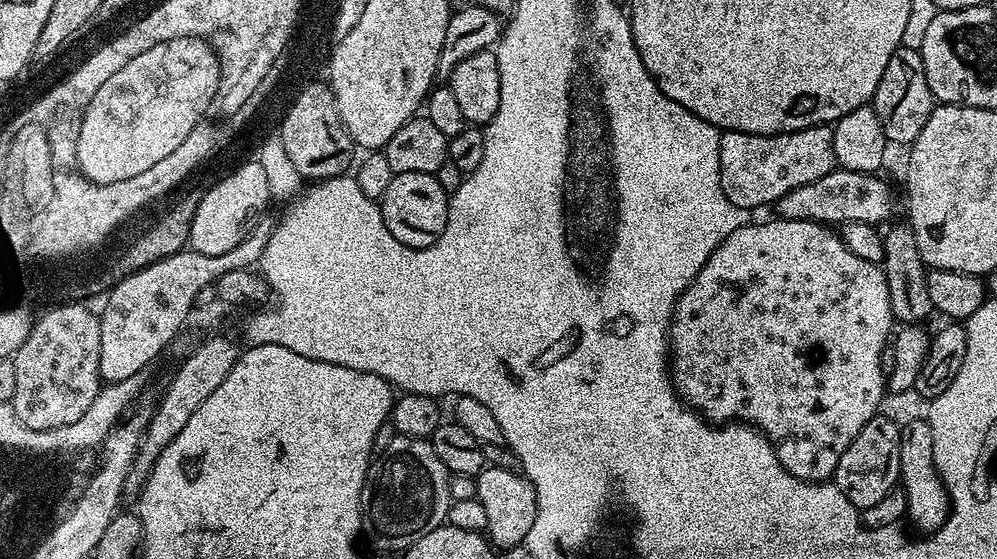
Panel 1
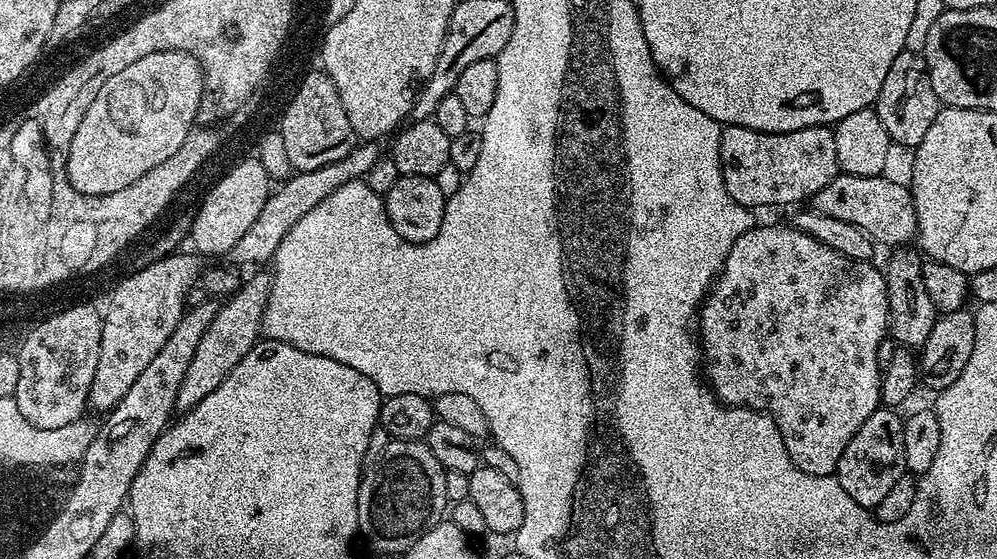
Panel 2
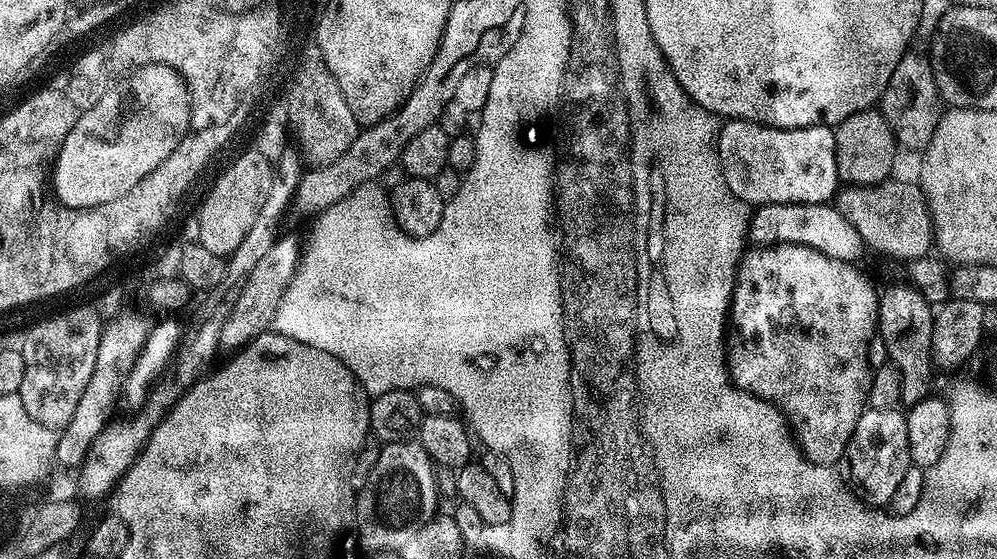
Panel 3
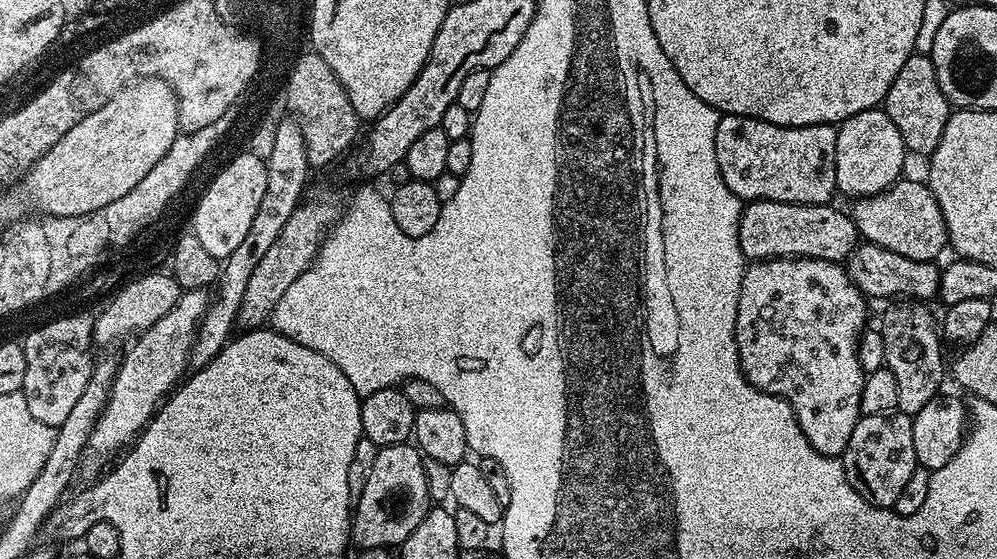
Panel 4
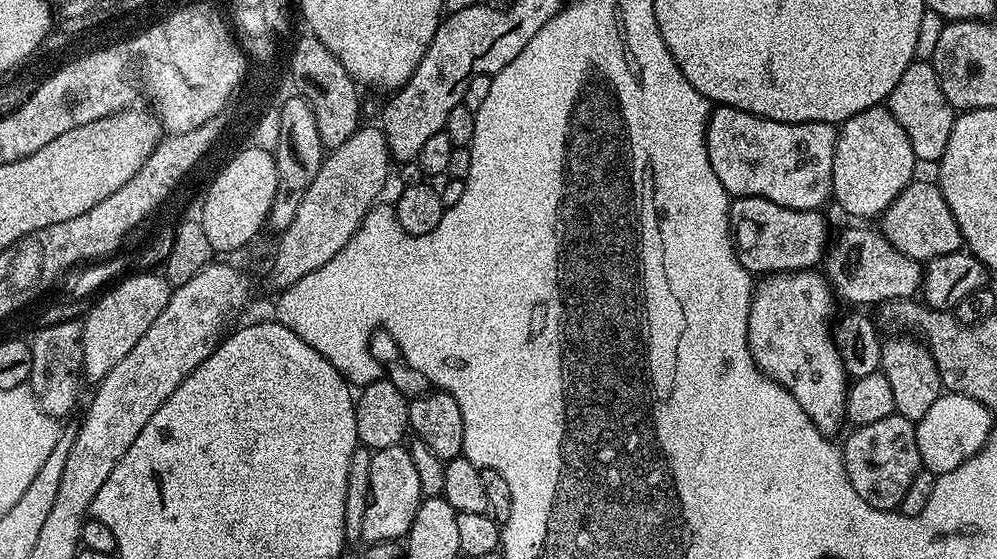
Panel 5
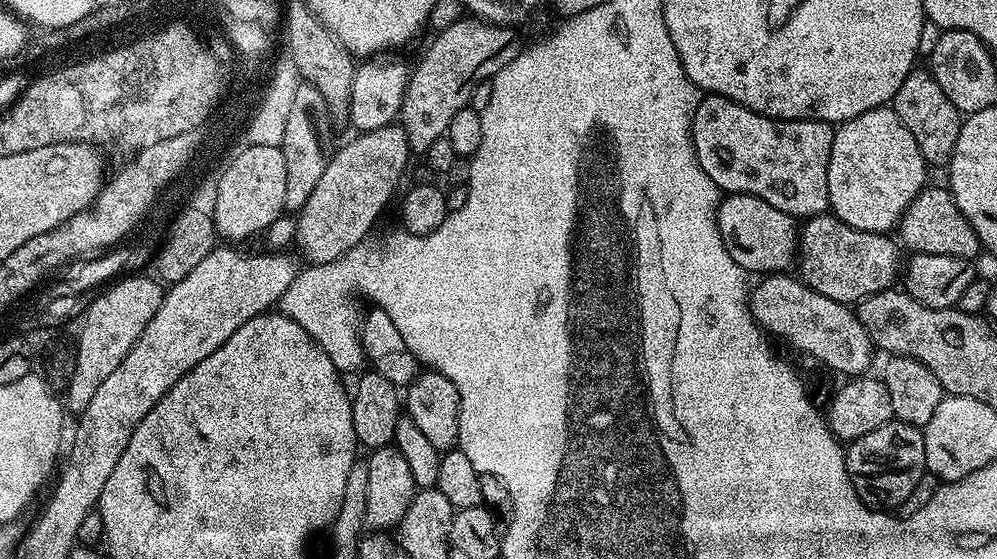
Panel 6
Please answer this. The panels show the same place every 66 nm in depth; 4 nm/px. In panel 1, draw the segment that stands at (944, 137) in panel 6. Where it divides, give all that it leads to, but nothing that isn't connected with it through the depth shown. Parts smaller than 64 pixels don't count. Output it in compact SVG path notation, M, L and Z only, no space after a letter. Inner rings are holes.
M901 47L892 55L890 62L886 62L882 82L878 82L878 90L872 95L870 104L876 109L878 122L882 122L884 137L888 141L911 145L914 138L918 138L934 107L930 82L926 82L926 70L919 51Z

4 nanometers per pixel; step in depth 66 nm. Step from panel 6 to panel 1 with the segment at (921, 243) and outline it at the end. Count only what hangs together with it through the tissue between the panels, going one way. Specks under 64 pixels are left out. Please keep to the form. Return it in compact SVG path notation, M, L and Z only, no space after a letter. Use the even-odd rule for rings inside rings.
M837 167L830 174L822 174L822 178L814 178L814 182L806 182L806 186L798 186L798 190L790 190L790 194L782 194L774 211L781 220L813 220L829 226L866 222L880 226L883 220L893 219L891 186L883 175Z

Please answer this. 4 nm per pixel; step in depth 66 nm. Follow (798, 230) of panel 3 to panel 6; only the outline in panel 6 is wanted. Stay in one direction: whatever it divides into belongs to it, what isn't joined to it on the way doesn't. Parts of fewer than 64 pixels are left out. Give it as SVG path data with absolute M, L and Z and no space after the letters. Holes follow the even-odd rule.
M733 192L725 195L716 212L718 234L722 234L722 242L745 272L749 274L784 274L793 267L798 256L798 220L782 210L774 210L770 202L757 196Z

